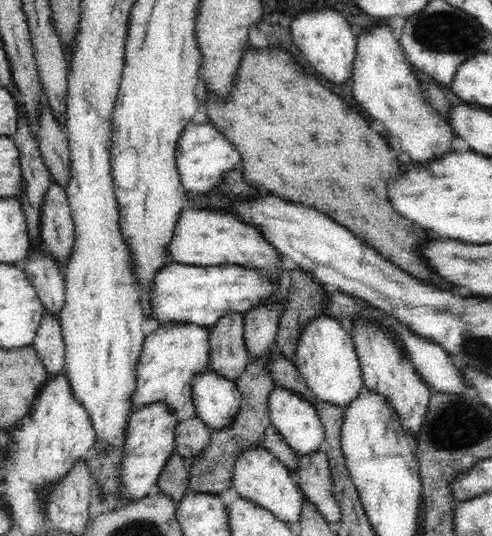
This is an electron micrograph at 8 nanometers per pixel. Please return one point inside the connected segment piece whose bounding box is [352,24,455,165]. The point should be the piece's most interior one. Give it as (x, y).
(384, 84)

